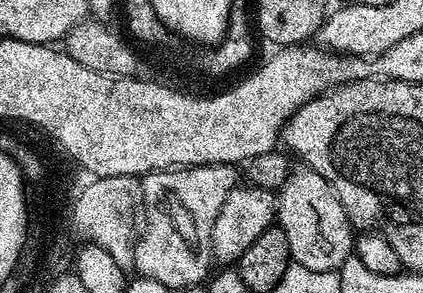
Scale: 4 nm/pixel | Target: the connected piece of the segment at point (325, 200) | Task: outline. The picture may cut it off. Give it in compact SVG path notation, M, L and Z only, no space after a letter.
M299 168L288 176L288 180L277 191L277 224L289 239L289 252L294 265L313 268L313 272L338 271L346 258L353 254L353 227L346 216L341 200L316 170Z

